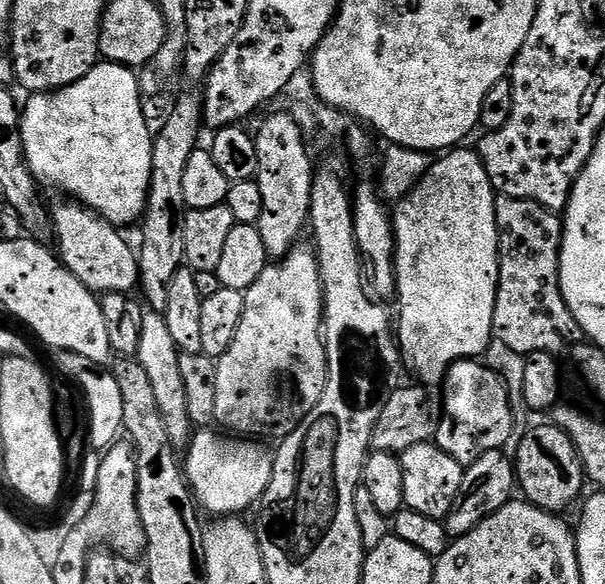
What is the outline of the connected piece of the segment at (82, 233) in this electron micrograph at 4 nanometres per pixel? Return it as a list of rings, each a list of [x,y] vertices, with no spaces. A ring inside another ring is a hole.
[[[76,200],[61,201],[65,202],[55,208],[53,206],[51,215],[56,234],[55,250],[65,267],[98,296],[136,291],[141,280],[138,251],[129,247],[128,240],[121,235],[122,231]]]

